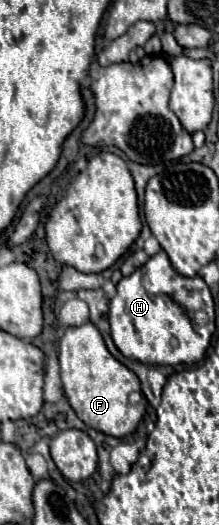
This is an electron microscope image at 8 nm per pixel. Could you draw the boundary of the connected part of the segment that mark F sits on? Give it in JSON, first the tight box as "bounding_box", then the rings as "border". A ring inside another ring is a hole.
{"bounding_box":[58,323,148,439],"border":[[[92,323],[66,329],[66,333],[60,337],[58,361],[66,397],[74,407],[76,415],[88,427],[118,439],[134,433],[146,411],[148,401],[146,397],[142,403],[130,401],[130,393],[140,393],[140,381],[128,367],[124,367],[118,359],[112,357],[100,331]]]}

